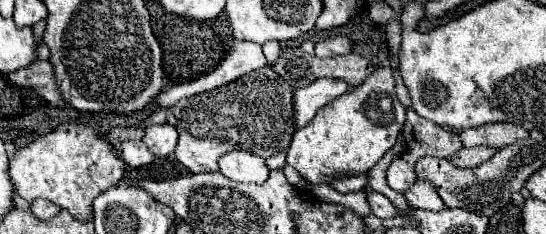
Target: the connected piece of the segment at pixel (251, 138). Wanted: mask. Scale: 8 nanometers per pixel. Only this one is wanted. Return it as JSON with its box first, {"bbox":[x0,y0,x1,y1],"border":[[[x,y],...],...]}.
{"bbox":[146,66,294,174],"border":[[[264,66],[264,70],[244,74],[244,78],[226,86],[182,98],[170,108],[158,109],[146,119],[146,124],[163,124],[165,118],[174,116],[174,126],[180,134],[174,160],[192,174],[216,172],[218,158],[228,150],[250,150],[262,158],[268,158],[288,148],[294,134],[292,92],[294,90],[270,66]]]}

